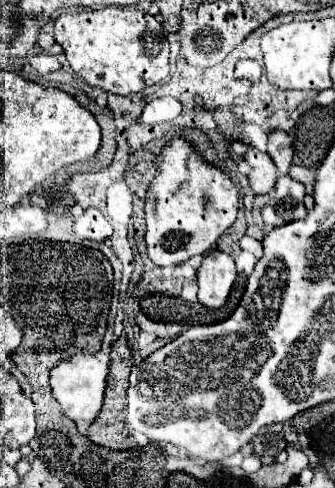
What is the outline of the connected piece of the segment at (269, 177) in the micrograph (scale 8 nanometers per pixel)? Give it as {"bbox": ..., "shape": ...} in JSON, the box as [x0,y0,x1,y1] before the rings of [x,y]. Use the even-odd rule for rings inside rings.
{"bbox":[244,144,278,194],"shape":[[[246,144],[244,160],[252,166],[252,170],[248,174],[250,188],[256,194],[270,194],[272,188],[274,188],[274,184],[276,184],[276,178],[278,178],[276,164],[272,162],[272,158],[268,158],[266,152],[260,152],[254,146]]]}

